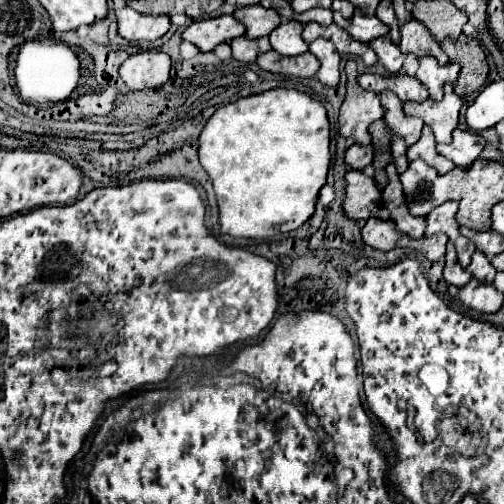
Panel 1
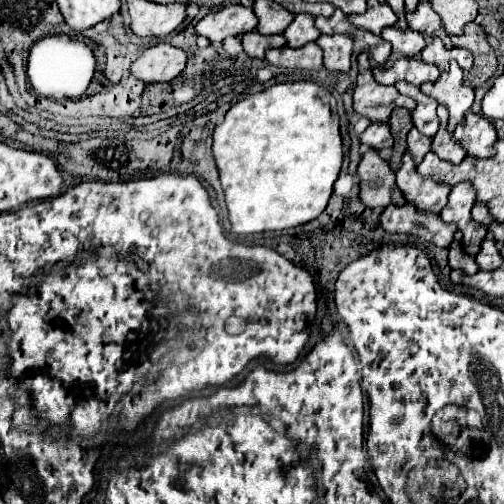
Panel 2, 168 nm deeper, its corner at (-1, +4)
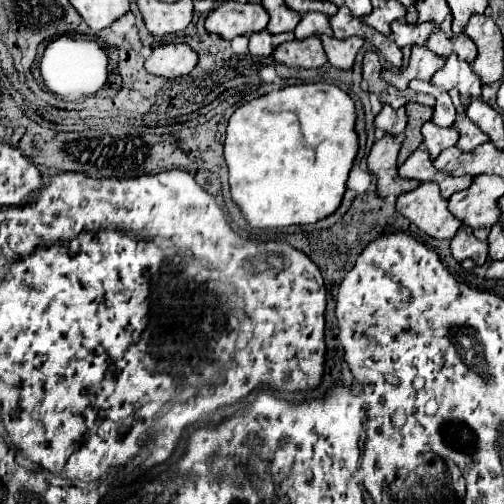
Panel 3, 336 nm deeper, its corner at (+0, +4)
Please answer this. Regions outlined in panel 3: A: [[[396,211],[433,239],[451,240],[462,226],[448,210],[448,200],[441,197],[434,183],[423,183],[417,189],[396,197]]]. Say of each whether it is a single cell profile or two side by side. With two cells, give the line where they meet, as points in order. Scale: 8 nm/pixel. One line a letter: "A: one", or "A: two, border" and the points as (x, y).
A: one

